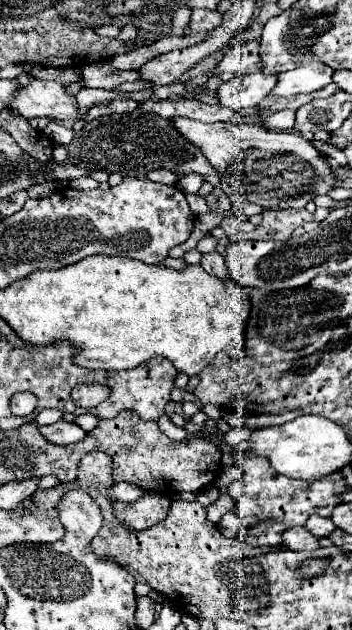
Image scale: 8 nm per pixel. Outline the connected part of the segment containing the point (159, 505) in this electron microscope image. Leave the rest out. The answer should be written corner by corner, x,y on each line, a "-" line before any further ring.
147,491
137,503
111,503
119,523
125,525
129,531
143,531
163,521
169,513
169,505
171,499
167,495
153,491

